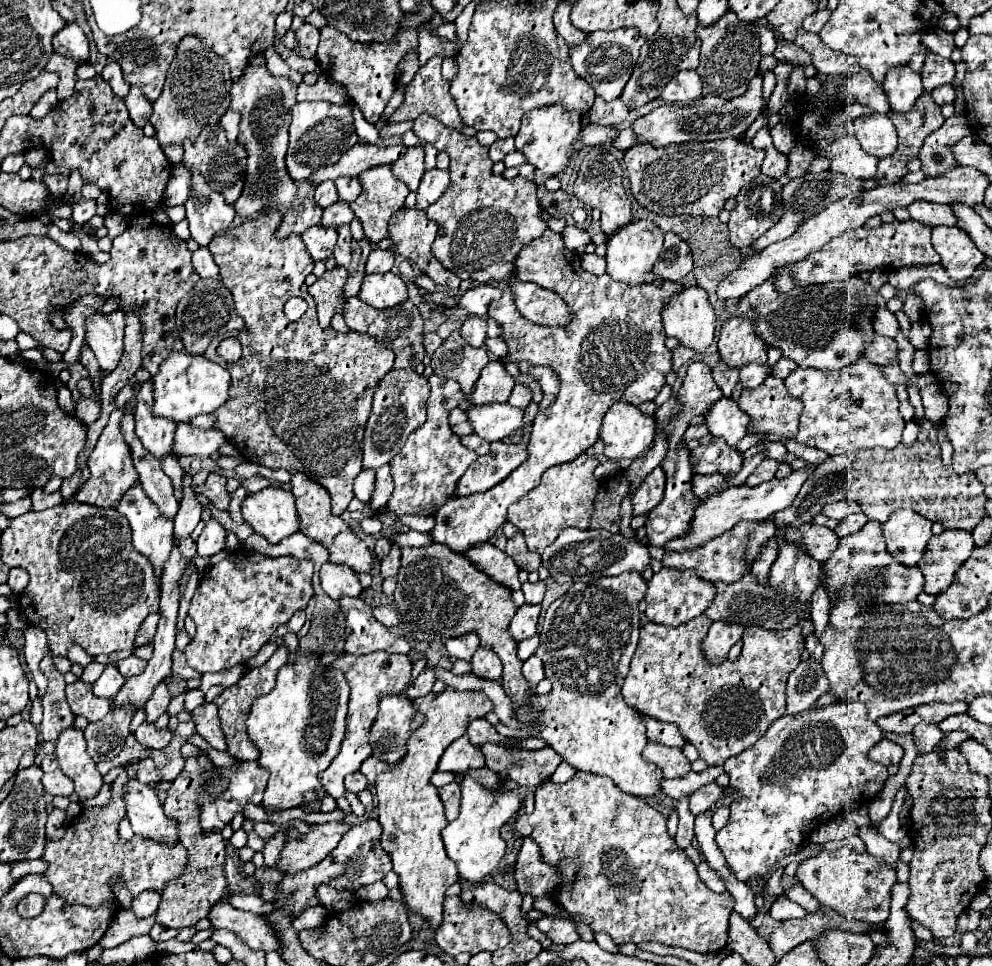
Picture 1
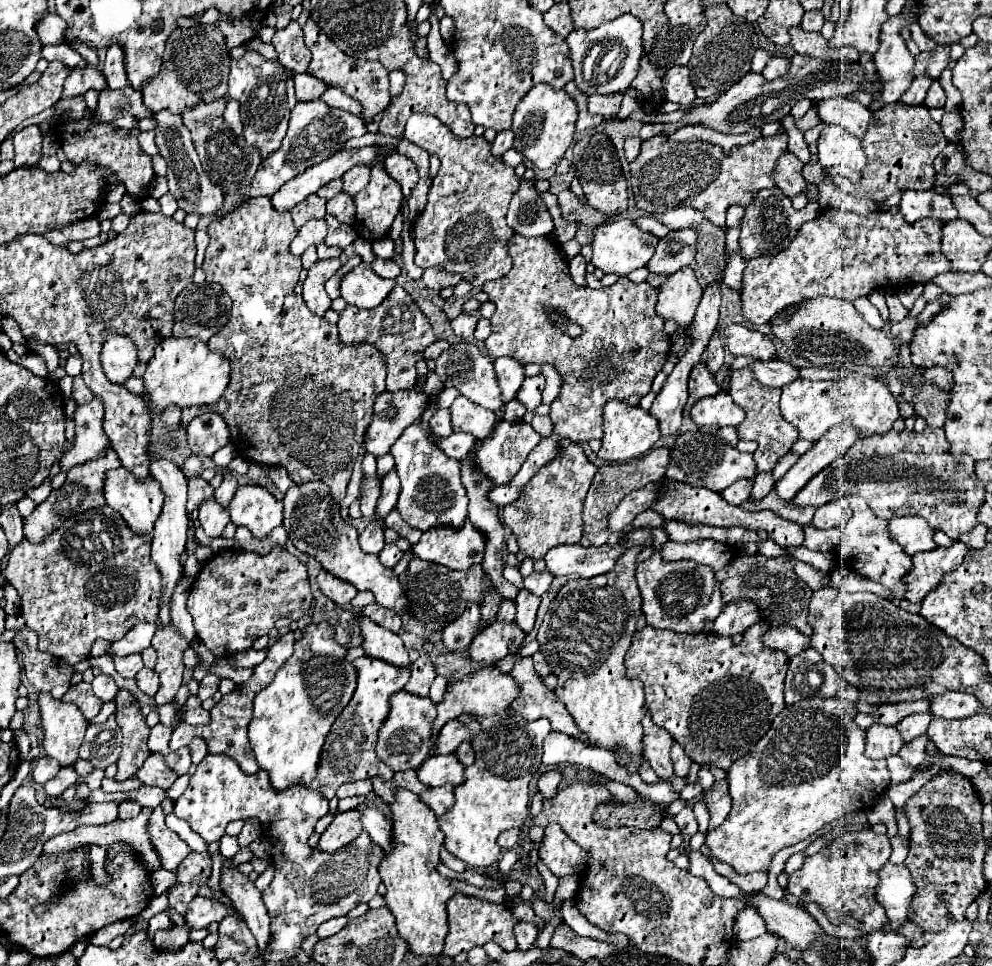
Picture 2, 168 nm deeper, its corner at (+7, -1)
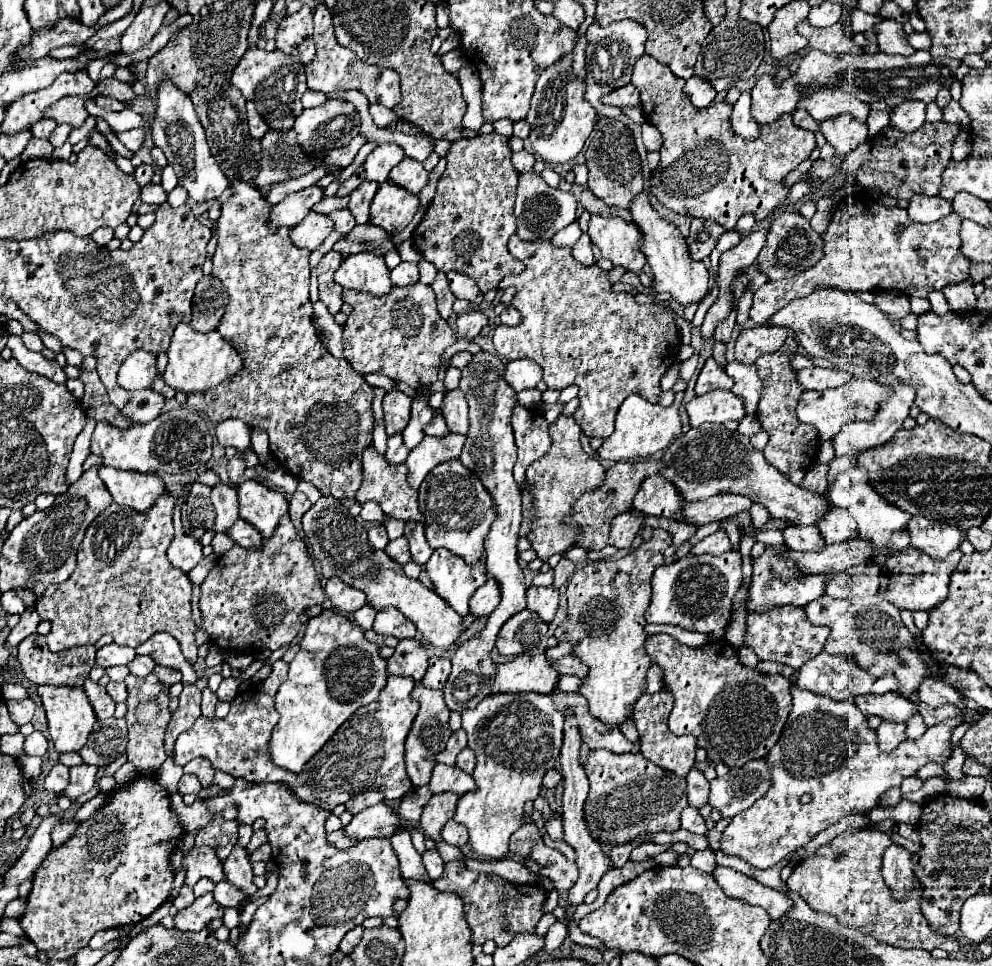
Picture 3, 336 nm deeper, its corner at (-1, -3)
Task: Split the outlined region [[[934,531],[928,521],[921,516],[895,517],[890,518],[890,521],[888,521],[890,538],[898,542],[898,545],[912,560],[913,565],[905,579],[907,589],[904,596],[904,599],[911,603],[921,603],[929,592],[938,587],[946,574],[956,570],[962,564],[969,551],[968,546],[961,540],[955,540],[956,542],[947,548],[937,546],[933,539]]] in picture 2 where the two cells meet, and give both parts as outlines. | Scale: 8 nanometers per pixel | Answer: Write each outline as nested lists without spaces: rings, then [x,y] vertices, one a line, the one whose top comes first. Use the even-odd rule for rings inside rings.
[[[921,516],[895,517],[888,521],[890,538],[898,542],[910,557],[937,548],[933,539],[934,531],[928,521]]]
[[[955,540],[952,546],[937,546],[929,552],[919,552],[911,556],[912,566],[906,575],[906,593],[904,599],[921,603],[922,599],[936,589],[946,574],[956,570],[964,561],[969,548]]]

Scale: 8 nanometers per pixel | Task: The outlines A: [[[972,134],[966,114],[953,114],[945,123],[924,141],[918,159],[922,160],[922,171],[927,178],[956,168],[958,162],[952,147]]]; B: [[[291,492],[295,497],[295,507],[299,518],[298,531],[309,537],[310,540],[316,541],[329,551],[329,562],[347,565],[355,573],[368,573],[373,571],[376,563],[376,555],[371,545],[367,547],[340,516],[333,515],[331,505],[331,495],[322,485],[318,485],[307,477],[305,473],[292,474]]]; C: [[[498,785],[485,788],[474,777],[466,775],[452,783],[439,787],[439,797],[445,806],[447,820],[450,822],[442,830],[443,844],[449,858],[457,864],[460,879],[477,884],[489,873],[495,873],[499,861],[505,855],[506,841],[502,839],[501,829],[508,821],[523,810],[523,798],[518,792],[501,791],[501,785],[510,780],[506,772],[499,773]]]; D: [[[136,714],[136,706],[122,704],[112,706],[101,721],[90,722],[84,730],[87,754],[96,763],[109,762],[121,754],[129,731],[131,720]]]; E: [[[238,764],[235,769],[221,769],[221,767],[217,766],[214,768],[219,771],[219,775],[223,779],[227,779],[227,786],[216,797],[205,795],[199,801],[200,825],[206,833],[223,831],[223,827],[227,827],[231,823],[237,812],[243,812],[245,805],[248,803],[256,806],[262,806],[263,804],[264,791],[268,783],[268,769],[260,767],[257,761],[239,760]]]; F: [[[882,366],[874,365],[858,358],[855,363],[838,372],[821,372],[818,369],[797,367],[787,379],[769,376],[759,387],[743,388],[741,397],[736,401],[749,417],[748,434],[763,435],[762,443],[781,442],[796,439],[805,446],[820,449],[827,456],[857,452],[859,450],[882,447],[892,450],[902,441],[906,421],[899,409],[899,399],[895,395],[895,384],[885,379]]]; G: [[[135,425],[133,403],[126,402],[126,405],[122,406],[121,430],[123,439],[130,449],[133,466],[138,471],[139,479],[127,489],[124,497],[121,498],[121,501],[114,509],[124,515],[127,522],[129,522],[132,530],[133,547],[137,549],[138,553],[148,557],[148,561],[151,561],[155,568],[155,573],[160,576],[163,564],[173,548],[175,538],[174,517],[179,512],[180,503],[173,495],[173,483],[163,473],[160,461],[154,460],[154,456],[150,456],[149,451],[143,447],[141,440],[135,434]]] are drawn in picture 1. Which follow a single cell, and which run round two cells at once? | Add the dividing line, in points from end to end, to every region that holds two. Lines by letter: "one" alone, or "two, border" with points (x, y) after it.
A: one
B: one
C: two, border (459, 779), (459, 811), (456, 817), (449, 821)
D: one
E: one
F: two, border (784, 379), (783, 384), (788, 394), (798, 399), (801, 403), (796, 438)
G: two, border (138, 480), (147, 496), (166, 516), (173, 519)

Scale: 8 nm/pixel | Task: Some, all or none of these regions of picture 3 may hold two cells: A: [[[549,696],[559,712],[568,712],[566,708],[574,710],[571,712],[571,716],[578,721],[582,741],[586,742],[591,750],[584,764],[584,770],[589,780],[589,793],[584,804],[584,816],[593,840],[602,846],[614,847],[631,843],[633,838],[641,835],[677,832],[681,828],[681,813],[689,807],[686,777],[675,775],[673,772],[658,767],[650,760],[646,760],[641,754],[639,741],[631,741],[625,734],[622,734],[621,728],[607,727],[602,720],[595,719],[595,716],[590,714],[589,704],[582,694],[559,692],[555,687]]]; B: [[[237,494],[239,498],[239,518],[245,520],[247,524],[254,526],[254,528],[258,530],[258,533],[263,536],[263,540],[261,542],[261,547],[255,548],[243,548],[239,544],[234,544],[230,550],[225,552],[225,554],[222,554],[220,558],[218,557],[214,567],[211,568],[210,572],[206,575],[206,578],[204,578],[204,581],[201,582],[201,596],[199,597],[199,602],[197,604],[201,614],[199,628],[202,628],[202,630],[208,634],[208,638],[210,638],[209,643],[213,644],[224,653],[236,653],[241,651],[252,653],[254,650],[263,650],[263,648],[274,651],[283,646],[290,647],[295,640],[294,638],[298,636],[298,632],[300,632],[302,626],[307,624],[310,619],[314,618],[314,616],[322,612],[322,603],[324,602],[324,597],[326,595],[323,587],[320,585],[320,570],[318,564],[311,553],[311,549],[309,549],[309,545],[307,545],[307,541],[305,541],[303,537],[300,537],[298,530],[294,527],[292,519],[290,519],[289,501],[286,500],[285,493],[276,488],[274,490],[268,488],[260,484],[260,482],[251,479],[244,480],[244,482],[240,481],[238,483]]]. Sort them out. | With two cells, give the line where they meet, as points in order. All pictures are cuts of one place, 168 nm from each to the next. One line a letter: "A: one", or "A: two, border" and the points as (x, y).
A: two, border (591, 751), (603, 748), (614, 753), (640, 753)
B: two, border (288, 513), (285, 512), (279, 518), (271, 534), (263, 538)

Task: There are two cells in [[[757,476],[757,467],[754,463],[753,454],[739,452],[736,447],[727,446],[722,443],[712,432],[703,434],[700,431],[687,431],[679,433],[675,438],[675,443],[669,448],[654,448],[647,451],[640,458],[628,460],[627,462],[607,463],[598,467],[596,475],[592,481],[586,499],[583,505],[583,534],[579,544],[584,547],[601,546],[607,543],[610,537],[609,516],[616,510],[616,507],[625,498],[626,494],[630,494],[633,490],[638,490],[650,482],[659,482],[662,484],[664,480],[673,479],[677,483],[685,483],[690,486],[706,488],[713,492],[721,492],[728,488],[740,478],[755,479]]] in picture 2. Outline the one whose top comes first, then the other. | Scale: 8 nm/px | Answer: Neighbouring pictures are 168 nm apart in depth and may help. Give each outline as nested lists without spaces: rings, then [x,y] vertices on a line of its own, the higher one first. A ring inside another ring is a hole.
[[[700,431],[679,433],[671,447],[671,461],[667,467],[666,480],[673,479],[677,483],[706,488],[713,492],[721,492],[740,478],[755,479],[757,467],[753,454],[739,452],[736,447],[722,443],[712,432],[703,434]]]
[[[671,447],[654,448],[640,458],[627,462],[607,463],[598,467],[583,505],[583,534],[579,544],[584,547],[601,546],[610,537],[609,516],[616,507],[633,490],[638,490],[650,482],[662,484],[666,480],[667,467],[671,461]]]

